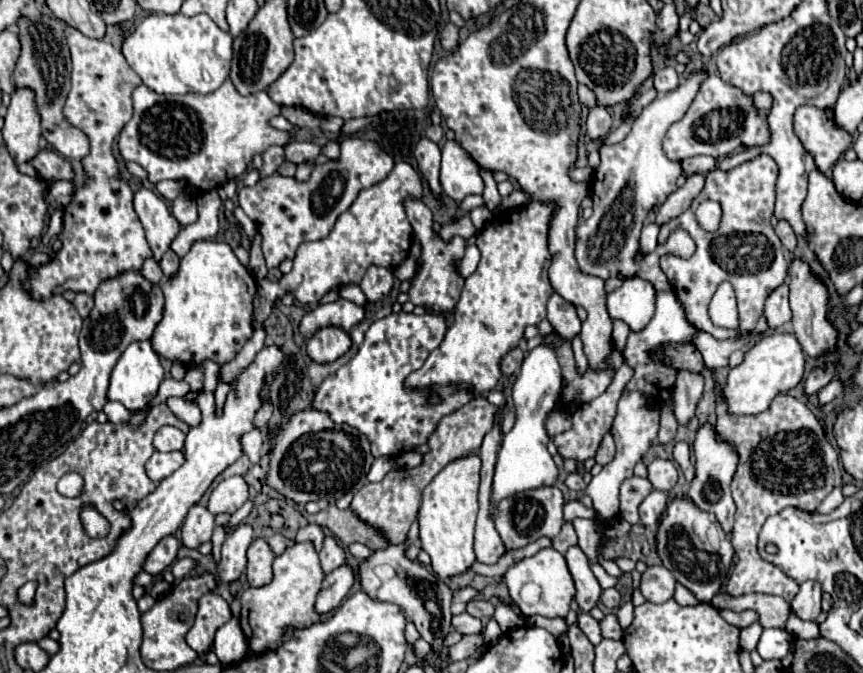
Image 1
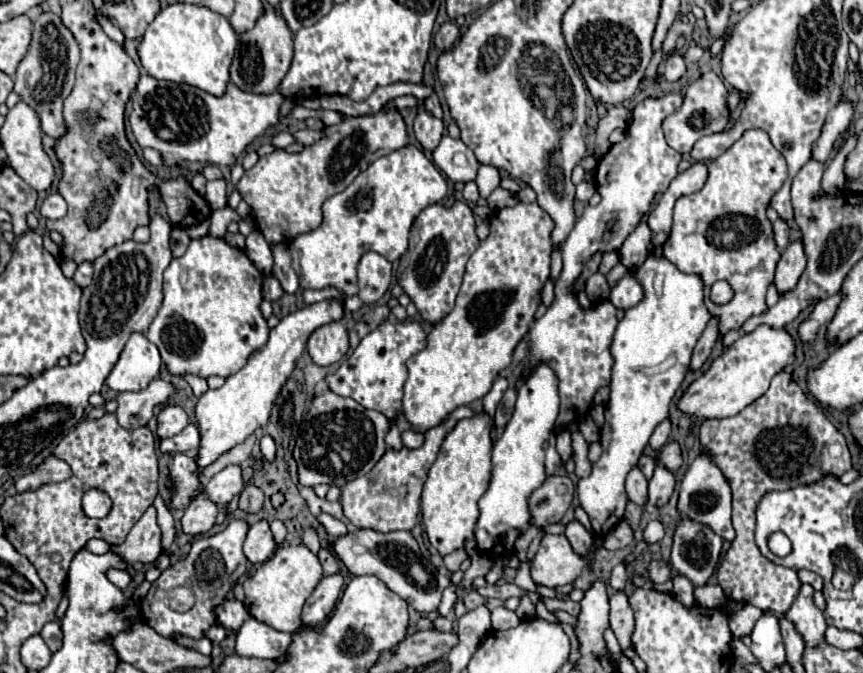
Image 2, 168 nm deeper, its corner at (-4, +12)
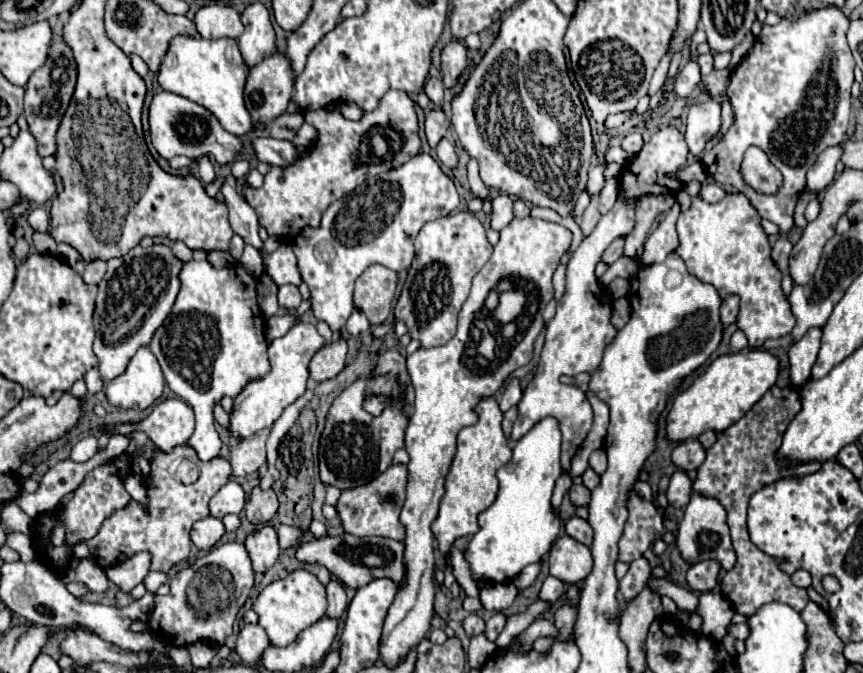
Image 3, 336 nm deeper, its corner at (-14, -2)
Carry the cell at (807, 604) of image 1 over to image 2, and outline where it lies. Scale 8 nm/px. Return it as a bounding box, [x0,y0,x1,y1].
[786,584,826,646]

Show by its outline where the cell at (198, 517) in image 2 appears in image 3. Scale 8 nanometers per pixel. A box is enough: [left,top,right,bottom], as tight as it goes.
[190,516,224,550]

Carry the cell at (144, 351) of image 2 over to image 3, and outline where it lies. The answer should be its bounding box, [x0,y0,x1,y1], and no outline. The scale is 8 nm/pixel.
[104,346,164,410]

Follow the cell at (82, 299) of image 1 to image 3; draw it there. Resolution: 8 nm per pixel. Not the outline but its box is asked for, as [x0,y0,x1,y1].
[82,260,106,284]

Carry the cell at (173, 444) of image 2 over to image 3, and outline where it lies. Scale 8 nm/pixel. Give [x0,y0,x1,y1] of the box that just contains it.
[150,260,270,460]

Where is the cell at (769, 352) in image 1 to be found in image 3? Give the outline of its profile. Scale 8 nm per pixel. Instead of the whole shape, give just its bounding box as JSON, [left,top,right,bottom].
[666,350,778,442]

